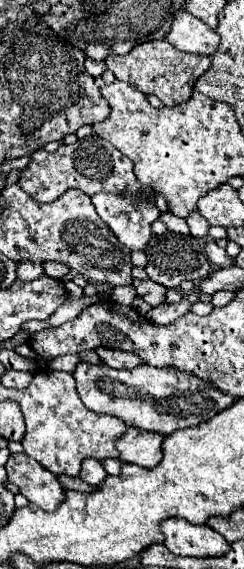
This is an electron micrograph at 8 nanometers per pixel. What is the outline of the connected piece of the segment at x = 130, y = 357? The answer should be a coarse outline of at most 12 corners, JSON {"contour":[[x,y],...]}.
{"contour":[[95,352],[109,368],[137,368],[135,352]]}

